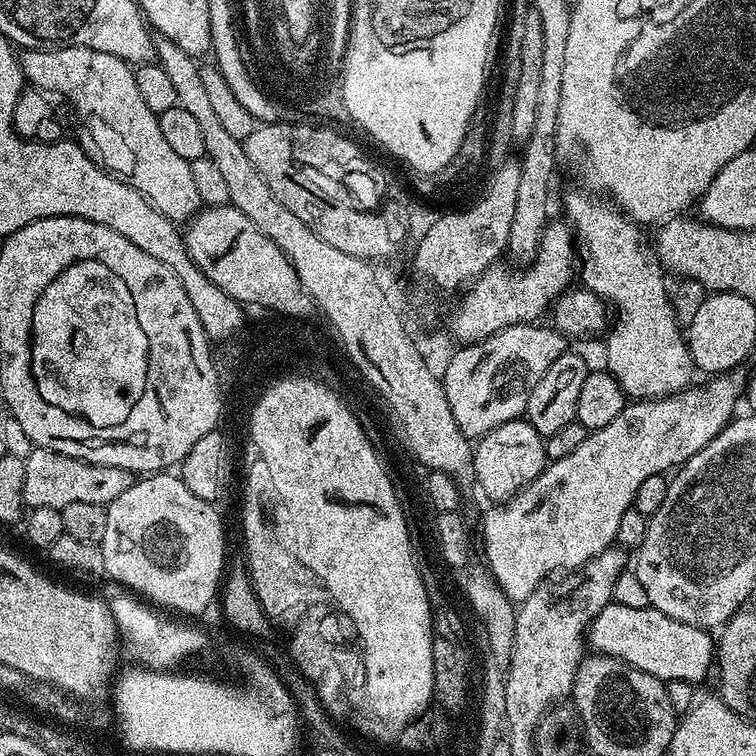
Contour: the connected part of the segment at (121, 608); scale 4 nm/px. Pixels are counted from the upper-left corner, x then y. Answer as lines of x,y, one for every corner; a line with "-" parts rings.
109,581
105,585
100,593
101,599
114,618
117,637
121,642
123,653
125,650
132,659
137,661
135,662
137,665
155,670
170,670
175,667
173,661
178,662
191,653
204,651
209,646
210,638
204,631
164,620
154,614
151,607
116,581

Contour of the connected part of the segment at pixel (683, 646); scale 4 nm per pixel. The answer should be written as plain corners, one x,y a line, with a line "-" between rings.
610,603
594,618
586,640
597,653
625,660
630,666
662,681
685,680
694,686
708,676
714,664
714,640
703,628
678,622
657,608
634,609

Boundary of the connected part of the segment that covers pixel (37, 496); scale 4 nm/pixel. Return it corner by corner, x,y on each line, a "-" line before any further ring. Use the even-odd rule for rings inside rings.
33,447
32,453
23,457
25,480
22,482
21,498
29,509
65,508
70,502
94,502
107,505
118,498
134,483
133,473
118,466
91,464
78,458
58,454
54,450

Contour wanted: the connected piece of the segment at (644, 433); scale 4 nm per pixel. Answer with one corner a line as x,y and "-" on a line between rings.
720,374
709,382
705,388
696,388
697,386
689,386
682,392
676,392
672,396
662,396
654,400
636,400
635,402
625,403
622,414
618,414
618,418
614,418
614,422
606,422
606,426
589,431
586,442
582,442
582,446
578,446
578,450
574,450
574,454
566,454
566,458
558,458
551,461
545,467
542,474
538,474
538,478
534,478
534,482
530,482
519,493
512,497
511,500
505,500
499,506
492,506
492,509
484,516
484,560
488,563
486,569
487,575
491,577
496,585
508,596
513,602
519,602
545,583
546,578
551,572
563,573
565,570
575,570
580,568
590,558
594,558
602,550
613,547
616,539
616,531
618,530
618,522
622,518
622,514
626,514
626,510
632,507
632,499
638,490
638,486
642,486
642,482
646,482
646,478
651,476
659,476
667,473
669,470
675,469
677,466
690,459
694,454
698,454
698,450
702,450
711,440
725,428
733,419
732,411
736,408
736,399
739,401
742,396
742,384
728,374

